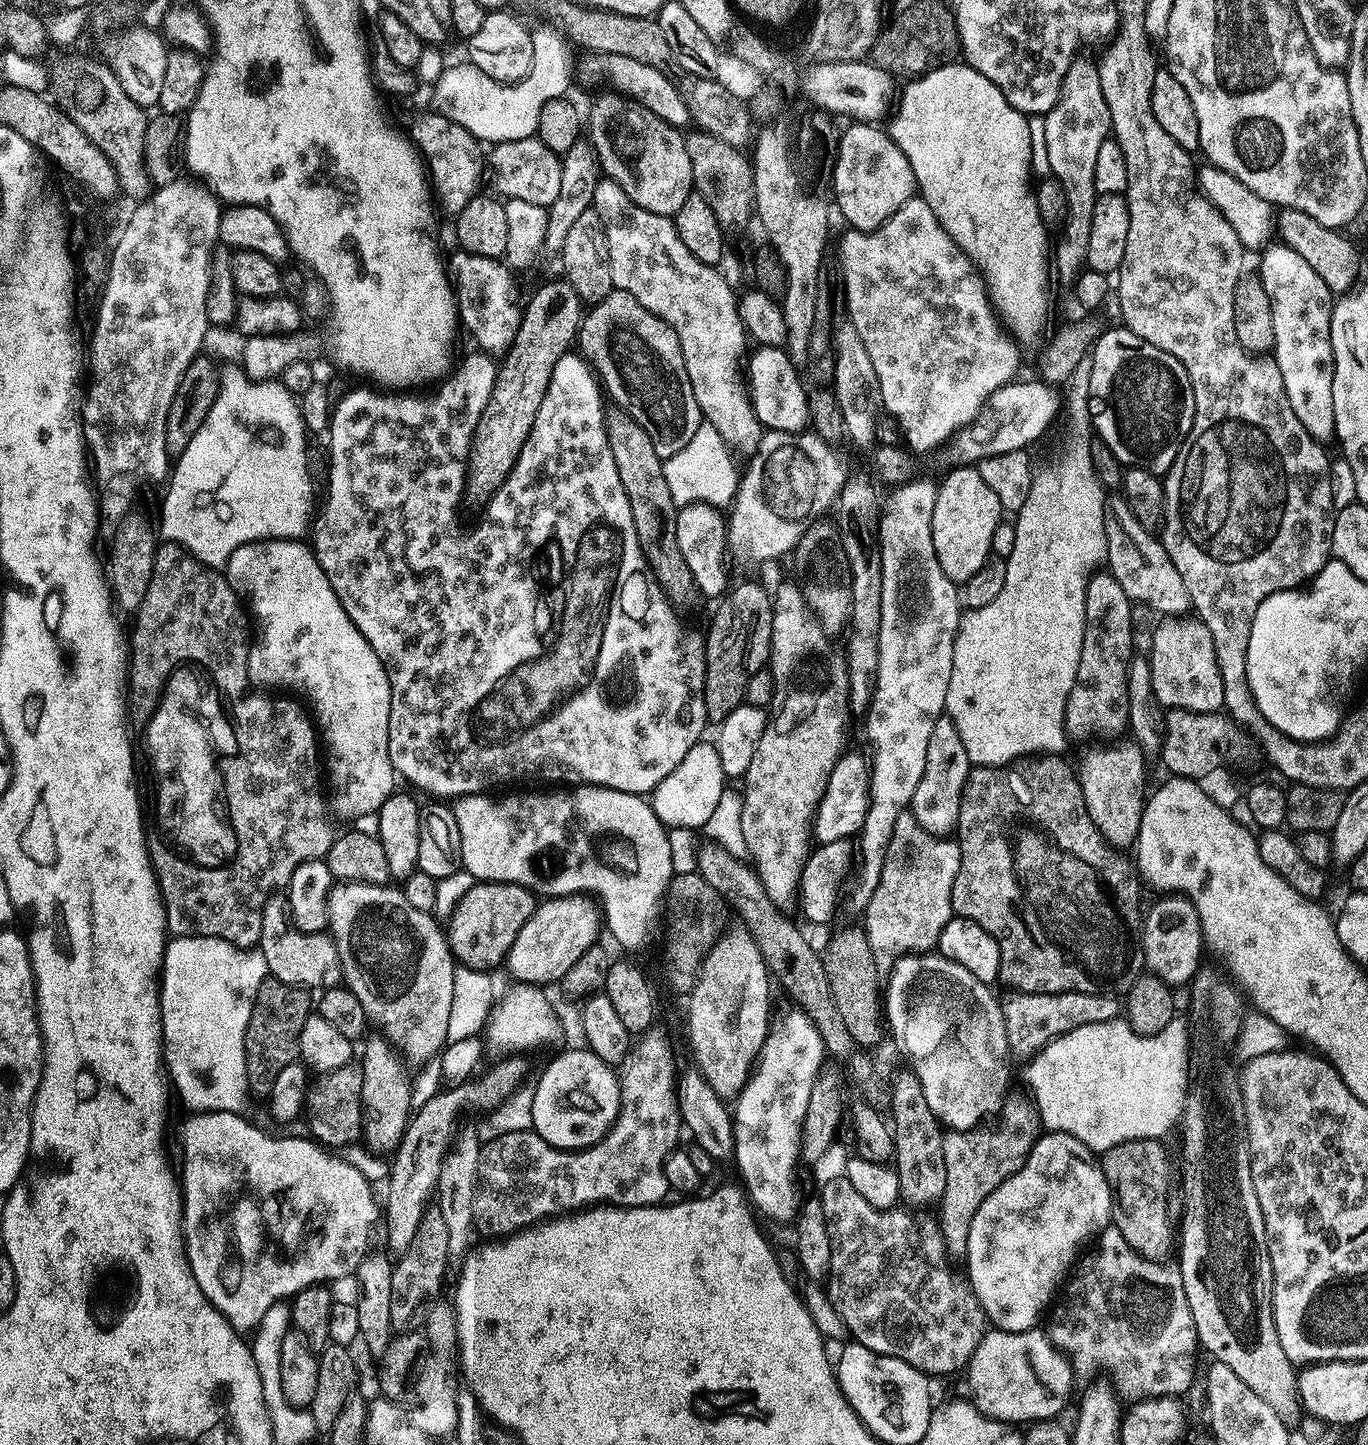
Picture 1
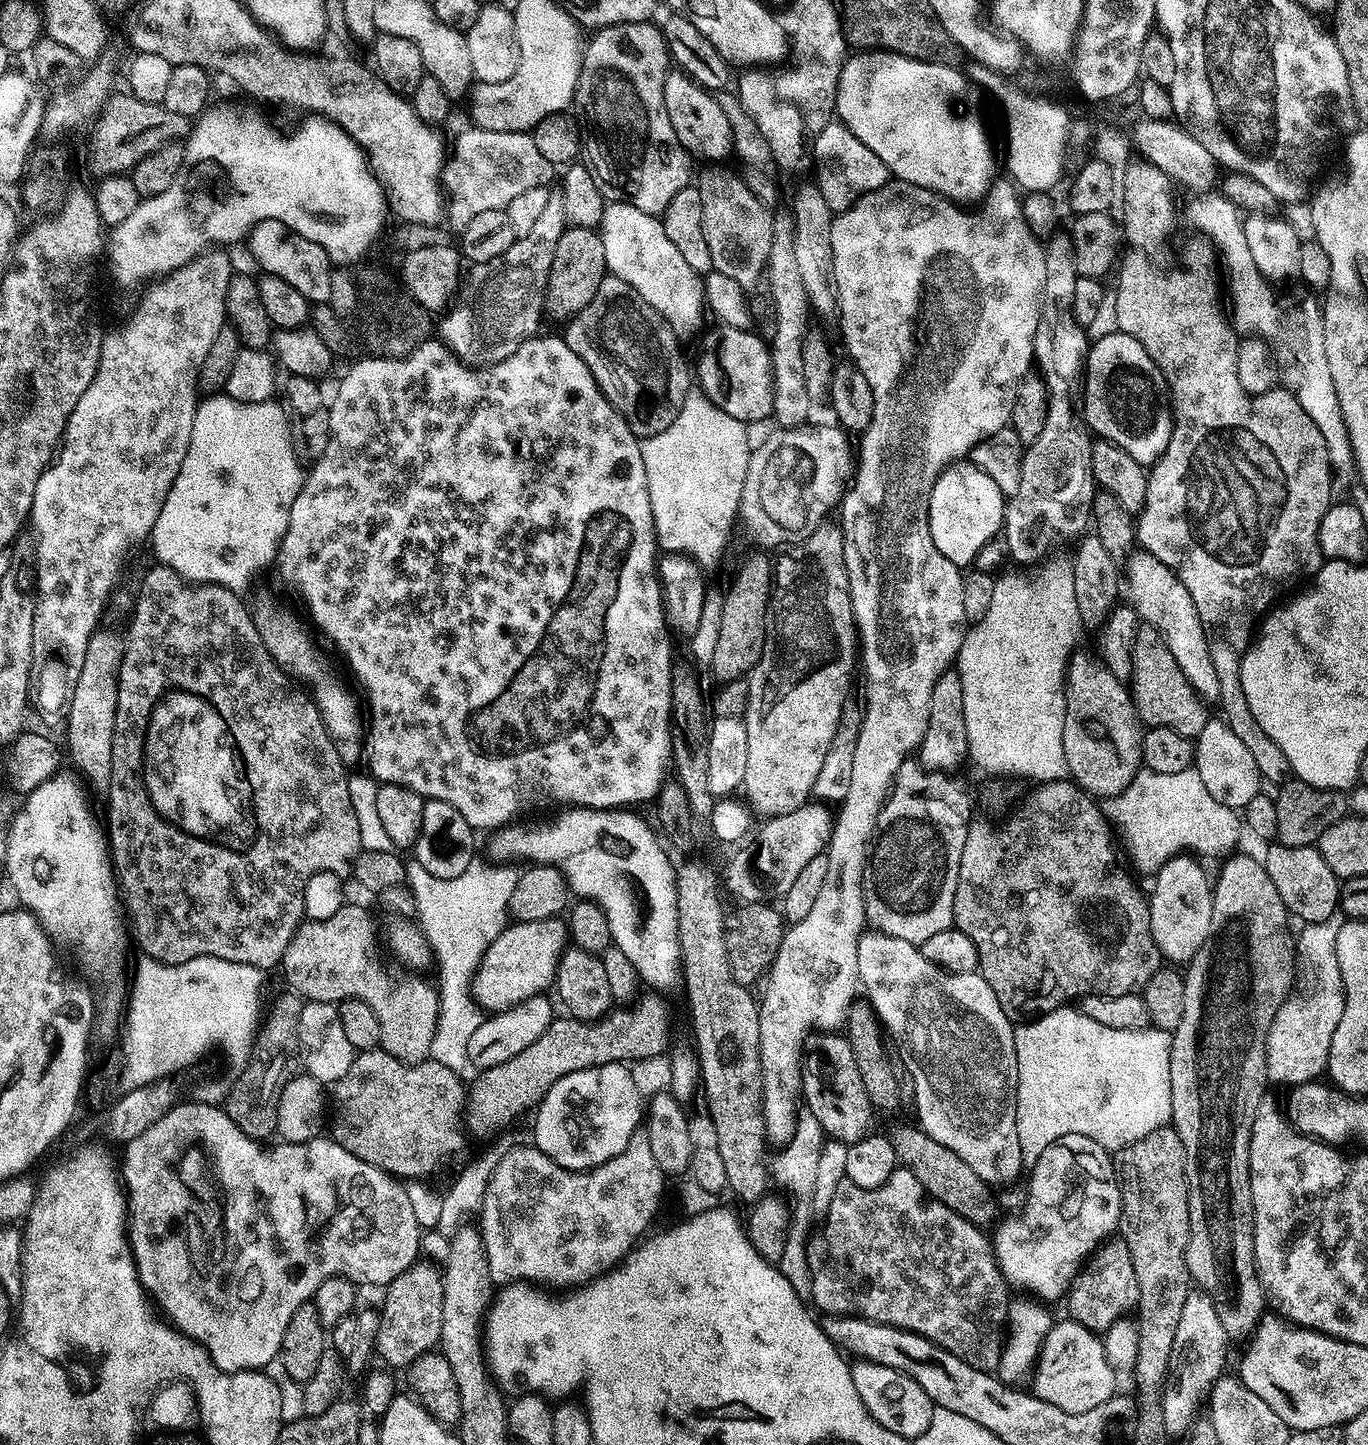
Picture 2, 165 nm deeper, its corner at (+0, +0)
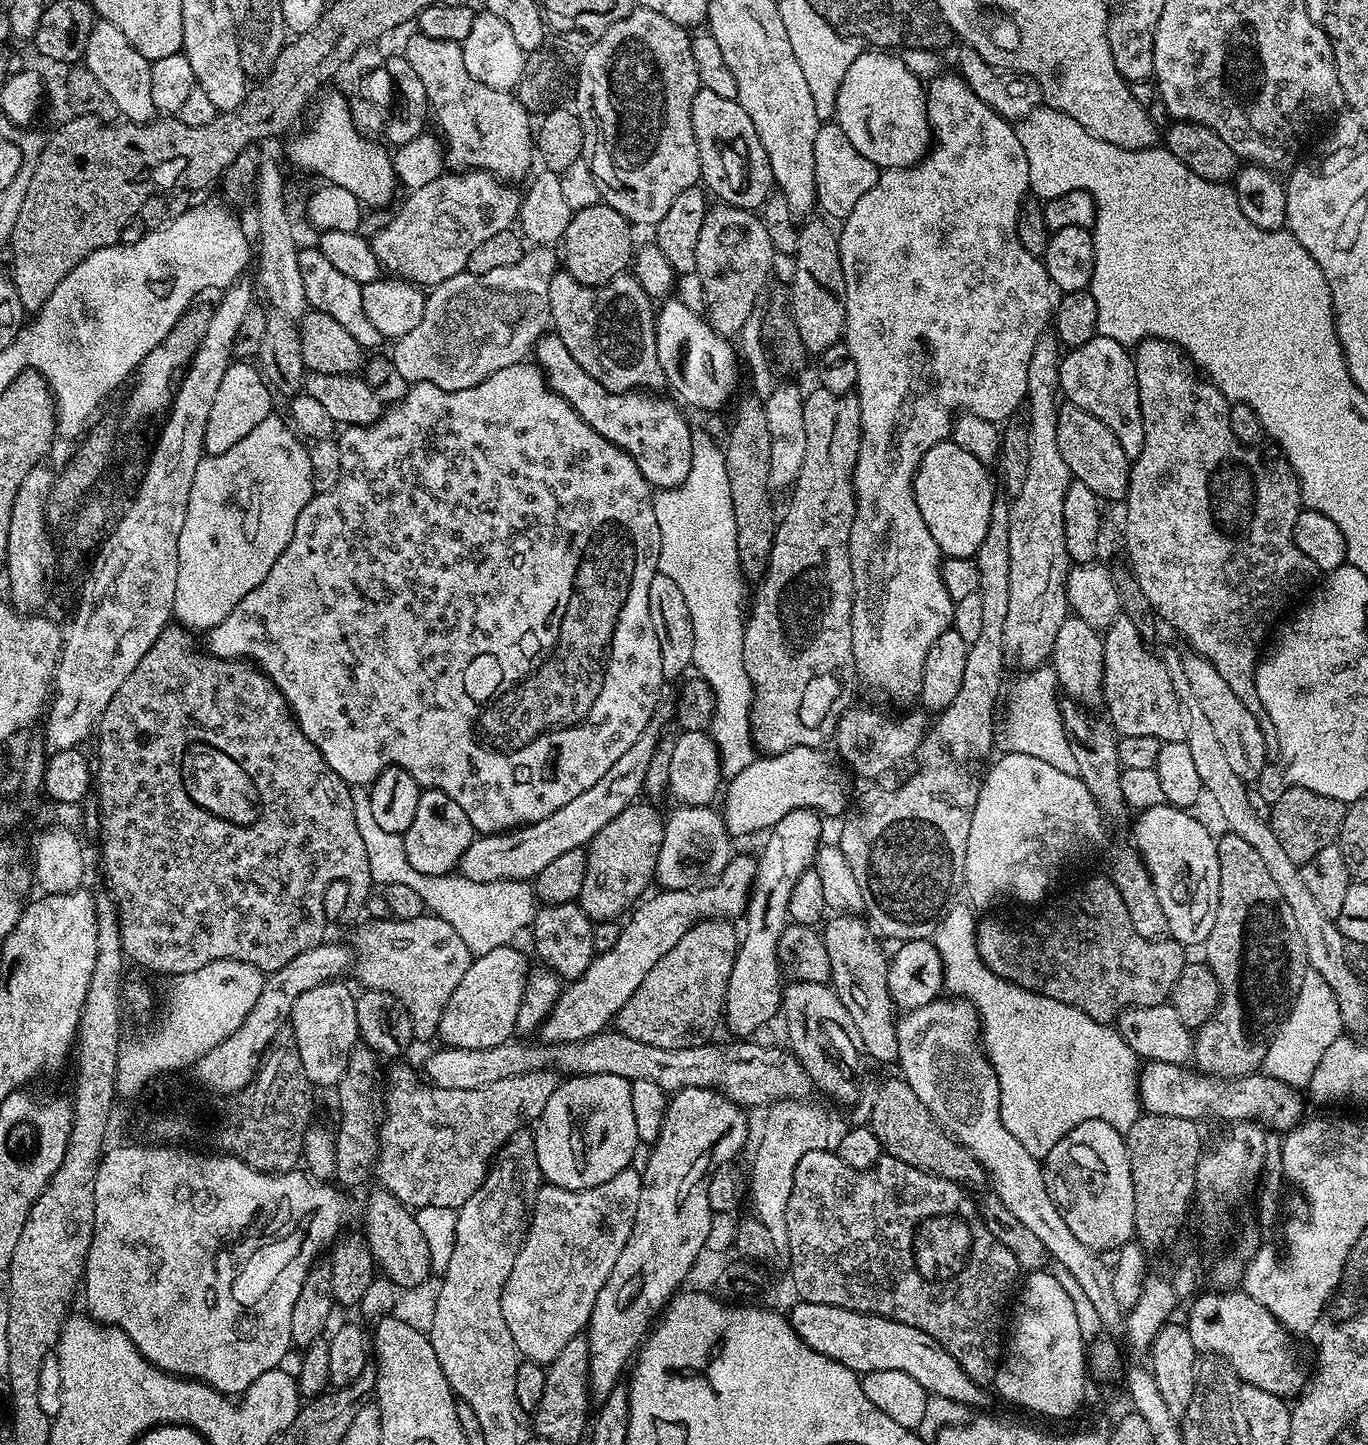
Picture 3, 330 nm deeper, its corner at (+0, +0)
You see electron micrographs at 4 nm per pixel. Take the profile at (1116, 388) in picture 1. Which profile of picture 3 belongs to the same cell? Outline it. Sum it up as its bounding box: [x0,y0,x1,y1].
[1059,334,1144,458]

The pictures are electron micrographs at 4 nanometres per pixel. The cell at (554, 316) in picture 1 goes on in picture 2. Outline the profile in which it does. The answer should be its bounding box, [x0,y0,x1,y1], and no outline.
[543,226,608,322]

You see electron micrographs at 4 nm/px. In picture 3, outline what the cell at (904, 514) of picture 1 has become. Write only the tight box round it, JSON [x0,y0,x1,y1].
[838,74,1054,704]

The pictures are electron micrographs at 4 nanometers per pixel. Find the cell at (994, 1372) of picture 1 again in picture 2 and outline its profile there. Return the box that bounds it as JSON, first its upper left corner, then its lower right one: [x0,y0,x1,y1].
[1033,1318,1116,1413]

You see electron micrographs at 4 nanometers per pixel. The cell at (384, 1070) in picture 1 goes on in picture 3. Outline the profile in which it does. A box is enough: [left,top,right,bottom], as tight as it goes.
[350,914,474,1041]

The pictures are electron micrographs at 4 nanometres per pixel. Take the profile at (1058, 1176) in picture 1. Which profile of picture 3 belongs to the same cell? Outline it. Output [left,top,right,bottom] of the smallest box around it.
[1042,1120,1134,1254]

